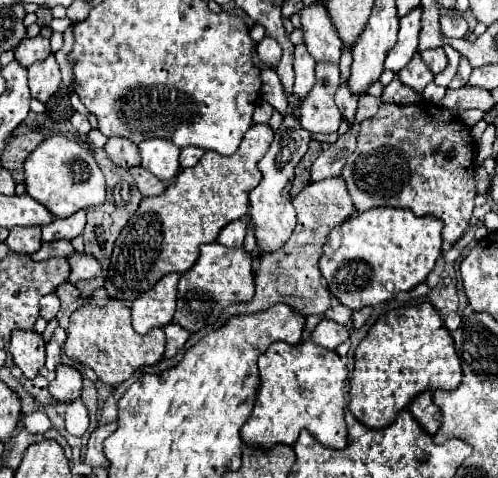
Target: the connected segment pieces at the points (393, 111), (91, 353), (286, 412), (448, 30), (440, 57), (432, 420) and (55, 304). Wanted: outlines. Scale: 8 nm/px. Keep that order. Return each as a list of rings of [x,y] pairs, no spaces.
[[[420,101],[414,105],[382,105],[380,117],[372,117],[362,121],[362,129],[358,135],[358,147],[348,157],[346,165],[340,171],[348,193],[354,201],[358,213],[364,213],[372,207],[400,207],[410,209],[414,215],[434,215],[444,221],[442,239],[456,243],[472,217],[476,183],[474,183],[474,141],[470,129],[450,111],[444,111],[440,105],[432,105],[428,101]]]
[[[110,299],[106,307],[96,307],[86,303],[84,307],[76,309],[70,317],[68,337],[64,343],[64,353],[96,371],[98,379],[106,385],[118,387],[124,383],[136,369],[146,365],[156,365],[164,357],[164,331],[152,329],[148,335],[140,337],[130,323],[130,309],[124,307],[120,301]]]
[[[312,341],[288,345],[288,343],[272,343],[266,353],[258,357],[258,377],[260,377],[260,387],[258,387],[258,397],[254,401],[252,413],[242,427],[242,441],[252,447],[274,447],[274,445],[292,445],[298,439],[300,429],[308,429],[314,437],[318,437],[320,443],[332,447],[332,449],[344,449],[348,443],[348,431],[344,423],[344,407],[346,407],[346,397],[344,397],[344,381],[348,377],[348,369],[338,357],[338,353],[328,351]]]
[[[442,13],[442,33],[446,37],[464,37],[468,31],[468,23],[460,13]]]
[[[426,49],[420,53],[422,59],[426,61],[426,65],[430,67],[430,71],[436,75],[440,71],[444,71],[444,67],[448,65],[448,59],[446,59],[446,53],[444,49]]]
[[[424,391],[412,401],[410,413],[420,423],[420,427],[424,427],[424,431],[428,431],[428,435],[434,435],[438,431],[442,415],[440,415],[440,409],[432,401],[432,391]]]
[[[54,293],[42,297],[42,301],[40,301],[40,317],[42,319],[46,319],[46,321],[54,319],[56,313],[58,313],[58,309],[60,309],[60,299]]]

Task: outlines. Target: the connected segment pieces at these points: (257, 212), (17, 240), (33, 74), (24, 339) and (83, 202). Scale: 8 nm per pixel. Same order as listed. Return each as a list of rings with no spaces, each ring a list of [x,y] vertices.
[[[286,115],[282,125],[278,127],[278,131],[274,133],[274,141],[272,141],[268,153],[258,163],[258,169],[262,171],[264,177],[262,177],[260,185],[254,191],[250,191],[248,215],[252,221],[254,237],[256,237],[260,251],[266,251],[266,253],[278,251],[294,231],[296,211],[290,203],[290,187],[294,181],[294,169],[296,169],[298,161],[304,157],[304,153],[308,151],[308,143],[310,143],[310,133],[300,127],[300,121],[294,115]]]
[[[14,227],[14,229],[10,229],[6,245],[14,253],[32,255],[34,251],[38,251],[42,247],[40,227]]]
[[[54,55],[28,67],[28,87],[34,99],[46,103],[56,93],[58,85],[60,85],[60,69]]]
[[[12,331],[10,353],[16,367],[22,369],[24,377],[32,379],[38,375],[38,369],[44,367],[44,339],[34,331]]]
[[[54,135],[44,139],[24,161],[24,183],[30,197],[40,201],[54,217],[68,217],[80,209],[102,205],[106,199],[106,183],[86,143]]]

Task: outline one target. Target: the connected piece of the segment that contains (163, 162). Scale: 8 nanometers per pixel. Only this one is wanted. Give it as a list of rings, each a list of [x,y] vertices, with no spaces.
[[[148,139],[142,141],[140,145],[140,155],[142,155],[142,167],[154,173],[162,181],[172,181],[178,171],[178,155],[180,147],[176,147],[168,139]]]

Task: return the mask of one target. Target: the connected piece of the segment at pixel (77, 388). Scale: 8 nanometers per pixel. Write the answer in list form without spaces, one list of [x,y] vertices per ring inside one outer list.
[[[58,365],[56,367],[56,379],[48,383],[48,391],[56,401],[72,401],[80,397],[82,391],[82,375],[68,367],[68,365]]]

